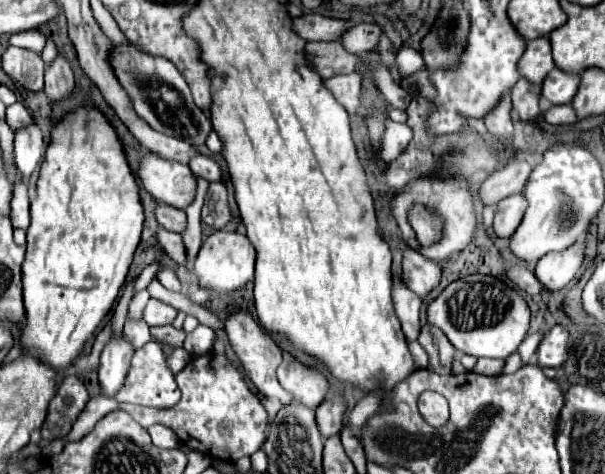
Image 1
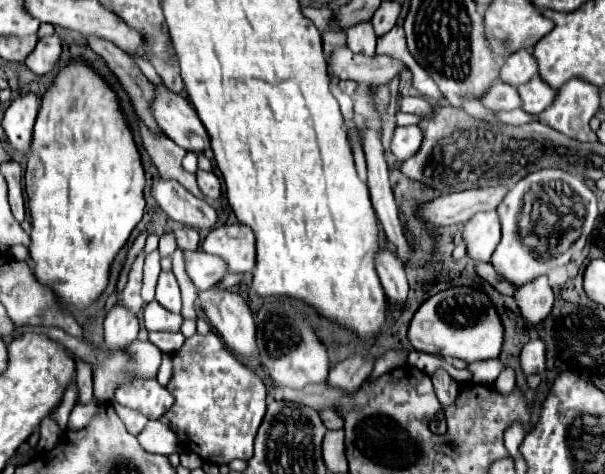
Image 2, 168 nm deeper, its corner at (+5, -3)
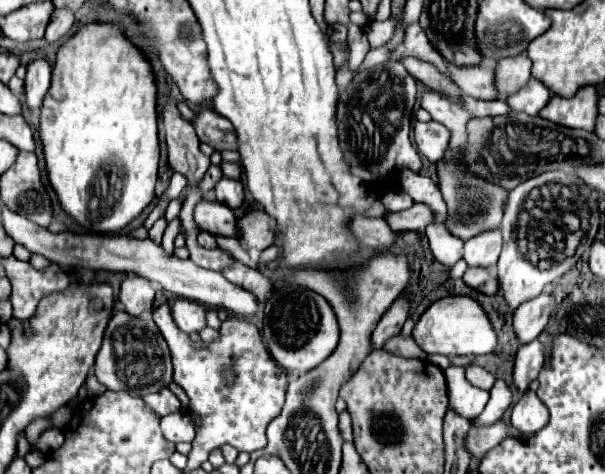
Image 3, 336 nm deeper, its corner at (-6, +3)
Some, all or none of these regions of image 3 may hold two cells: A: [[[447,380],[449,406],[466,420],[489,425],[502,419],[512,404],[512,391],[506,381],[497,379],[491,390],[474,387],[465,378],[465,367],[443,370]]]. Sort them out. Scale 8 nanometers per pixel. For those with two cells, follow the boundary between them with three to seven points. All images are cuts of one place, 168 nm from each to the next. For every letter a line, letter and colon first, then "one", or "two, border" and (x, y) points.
A: two, border (489, 391), (487, 402), (476, 419)

